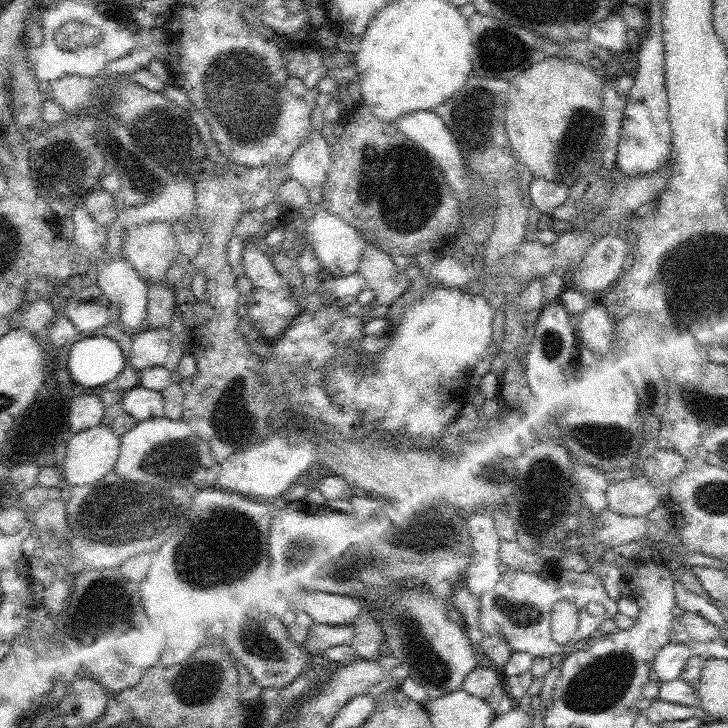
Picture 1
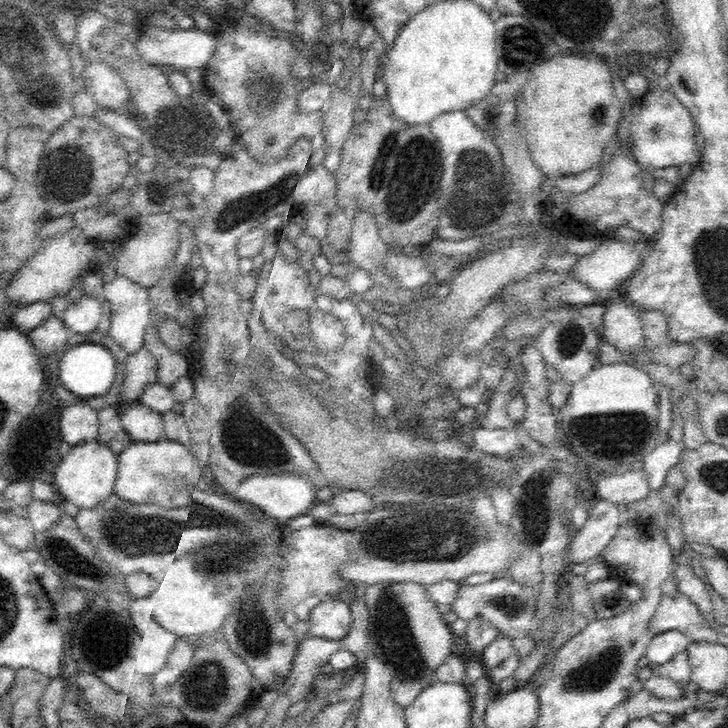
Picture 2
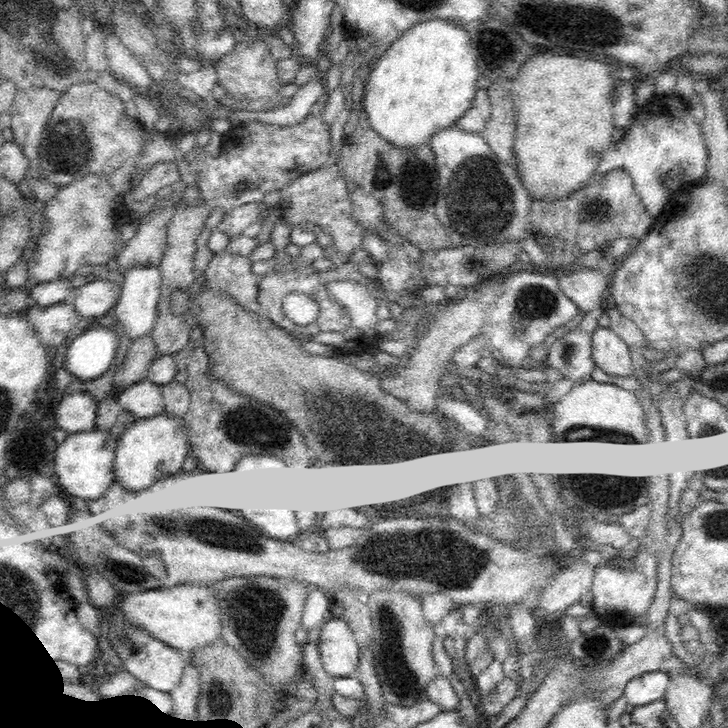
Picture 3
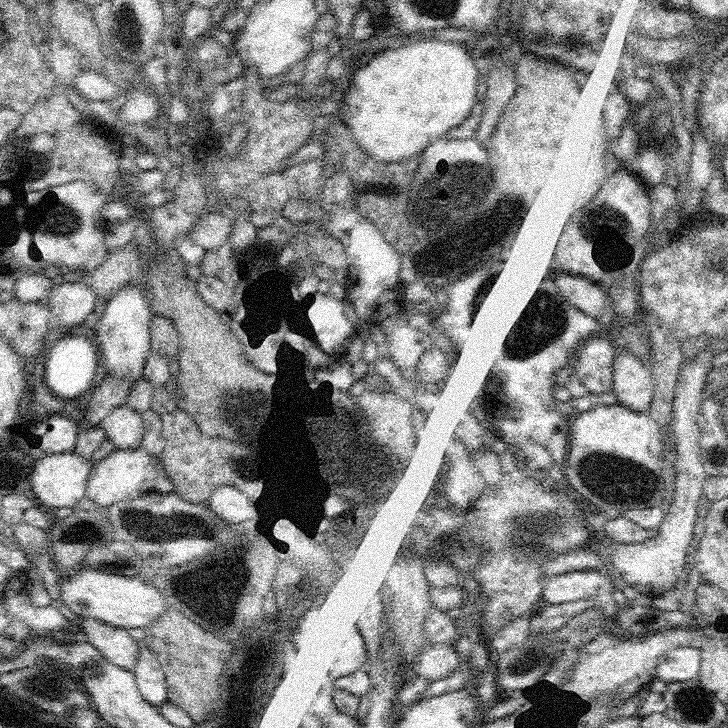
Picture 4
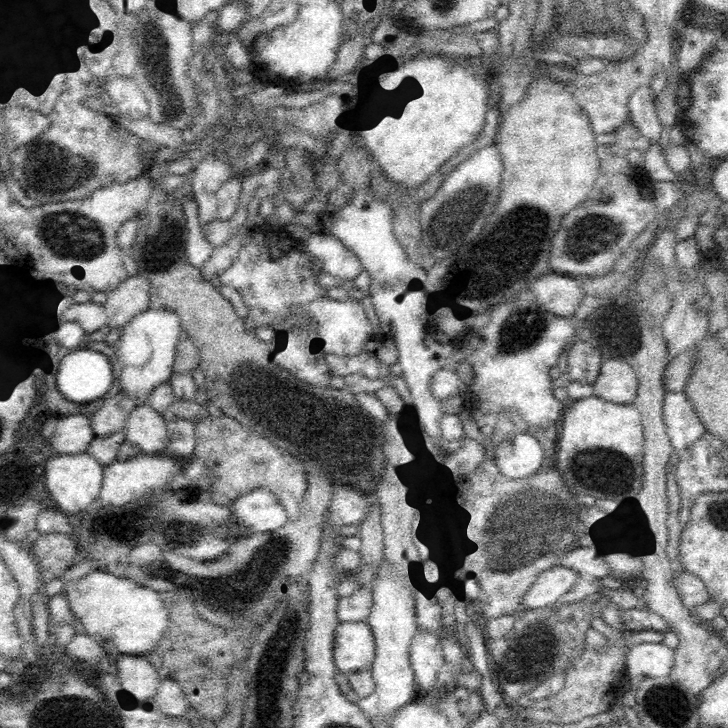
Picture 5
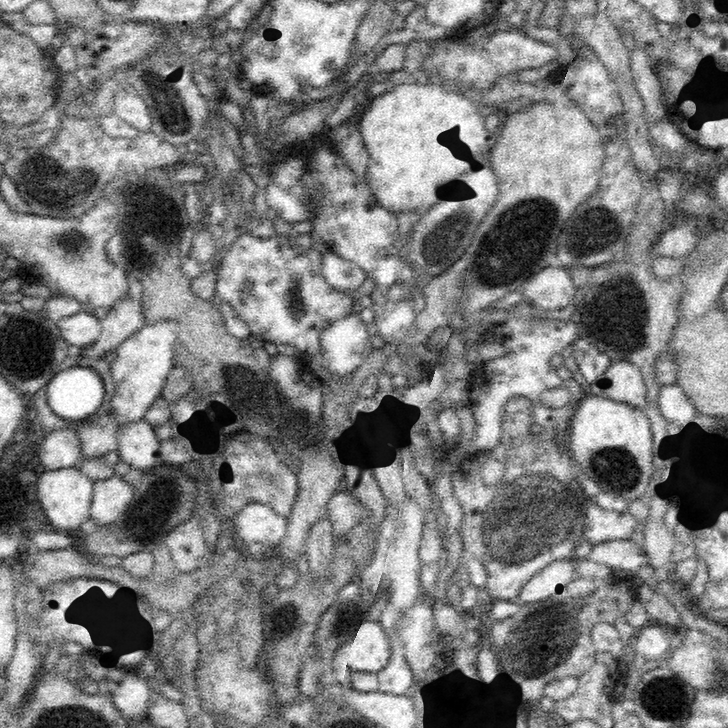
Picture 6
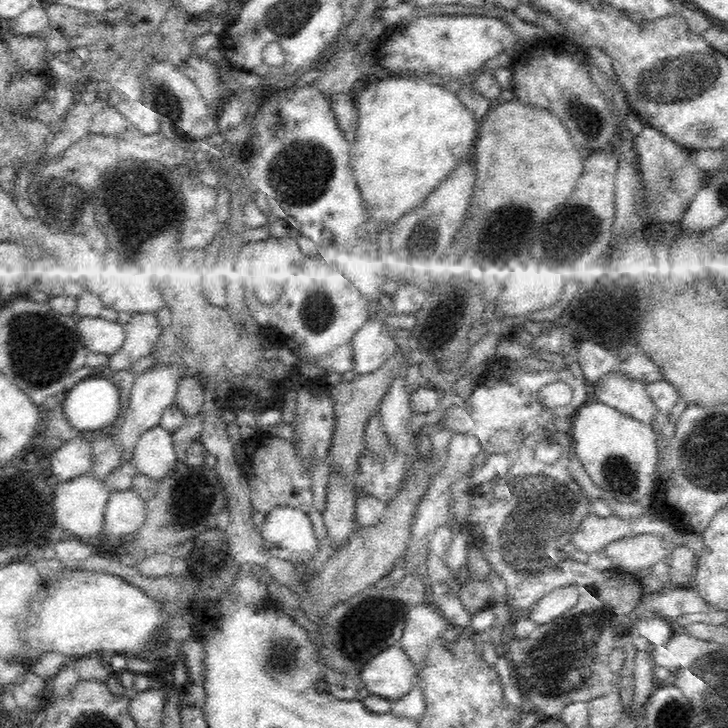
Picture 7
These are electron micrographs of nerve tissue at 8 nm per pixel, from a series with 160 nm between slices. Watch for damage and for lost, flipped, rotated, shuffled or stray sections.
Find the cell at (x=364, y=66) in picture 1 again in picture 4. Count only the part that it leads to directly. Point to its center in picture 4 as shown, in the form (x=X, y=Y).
(x=405, y=101)

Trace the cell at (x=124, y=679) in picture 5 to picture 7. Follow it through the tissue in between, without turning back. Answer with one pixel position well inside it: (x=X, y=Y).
(x=146, y=708)

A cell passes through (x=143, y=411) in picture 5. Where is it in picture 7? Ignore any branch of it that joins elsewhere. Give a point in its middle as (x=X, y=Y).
(x=155, y=455)

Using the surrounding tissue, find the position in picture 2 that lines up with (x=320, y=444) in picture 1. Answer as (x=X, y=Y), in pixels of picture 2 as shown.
(x=337, y=457)

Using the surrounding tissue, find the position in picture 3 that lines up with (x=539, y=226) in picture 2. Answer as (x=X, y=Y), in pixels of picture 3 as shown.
(x=541, y=235)

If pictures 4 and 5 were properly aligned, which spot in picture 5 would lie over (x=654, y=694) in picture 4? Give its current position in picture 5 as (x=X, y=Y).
(x=631, y=694)

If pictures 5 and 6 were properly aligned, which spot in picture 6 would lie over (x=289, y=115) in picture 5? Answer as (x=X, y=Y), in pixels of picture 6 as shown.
(x=286, y=124)

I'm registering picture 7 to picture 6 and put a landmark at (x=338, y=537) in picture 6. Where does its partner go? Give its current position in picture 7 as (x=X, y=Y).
(x=359, y=537)

